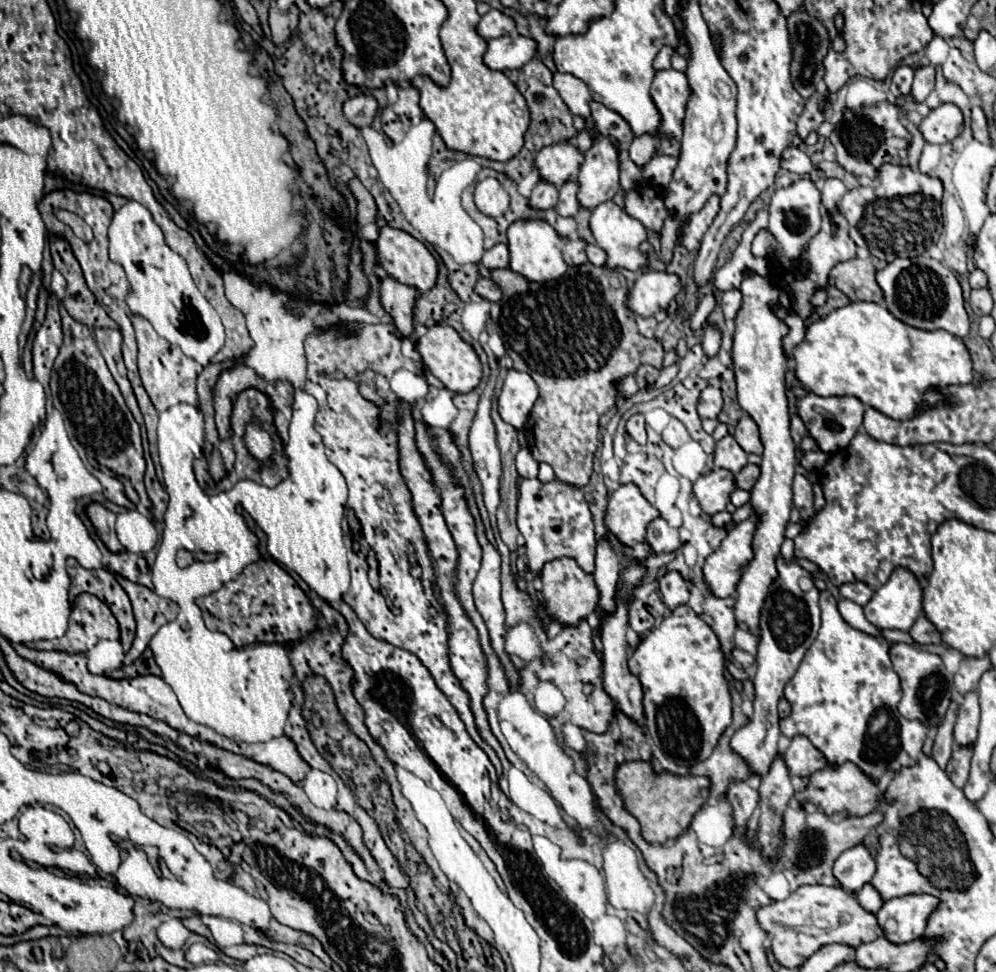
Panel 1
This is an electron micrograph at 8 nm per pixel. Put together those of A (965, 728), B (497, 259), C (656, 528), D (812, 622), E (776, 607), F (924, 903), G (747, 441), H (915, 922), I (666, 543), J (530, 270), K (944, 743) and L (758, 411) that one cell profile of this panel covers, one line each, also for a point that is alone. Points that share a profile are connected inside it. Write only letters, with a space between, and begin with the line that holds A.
A
B
C I
D E
F H
G
J
K
L

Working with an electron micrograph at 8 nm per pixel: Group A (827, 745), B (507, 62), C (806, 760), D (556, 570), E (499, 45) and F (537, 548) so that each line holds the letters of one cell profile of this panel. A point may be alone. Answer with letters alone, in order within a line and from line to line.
A
B E
C
D
F

